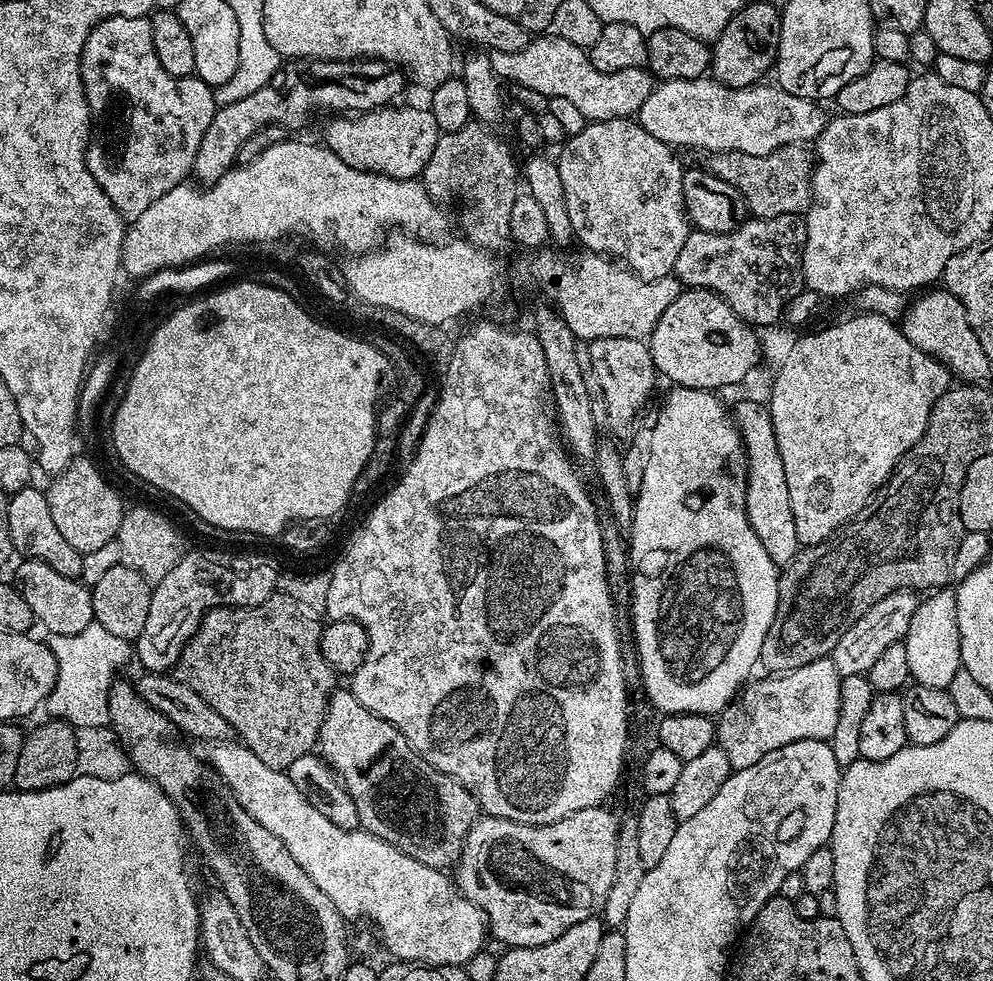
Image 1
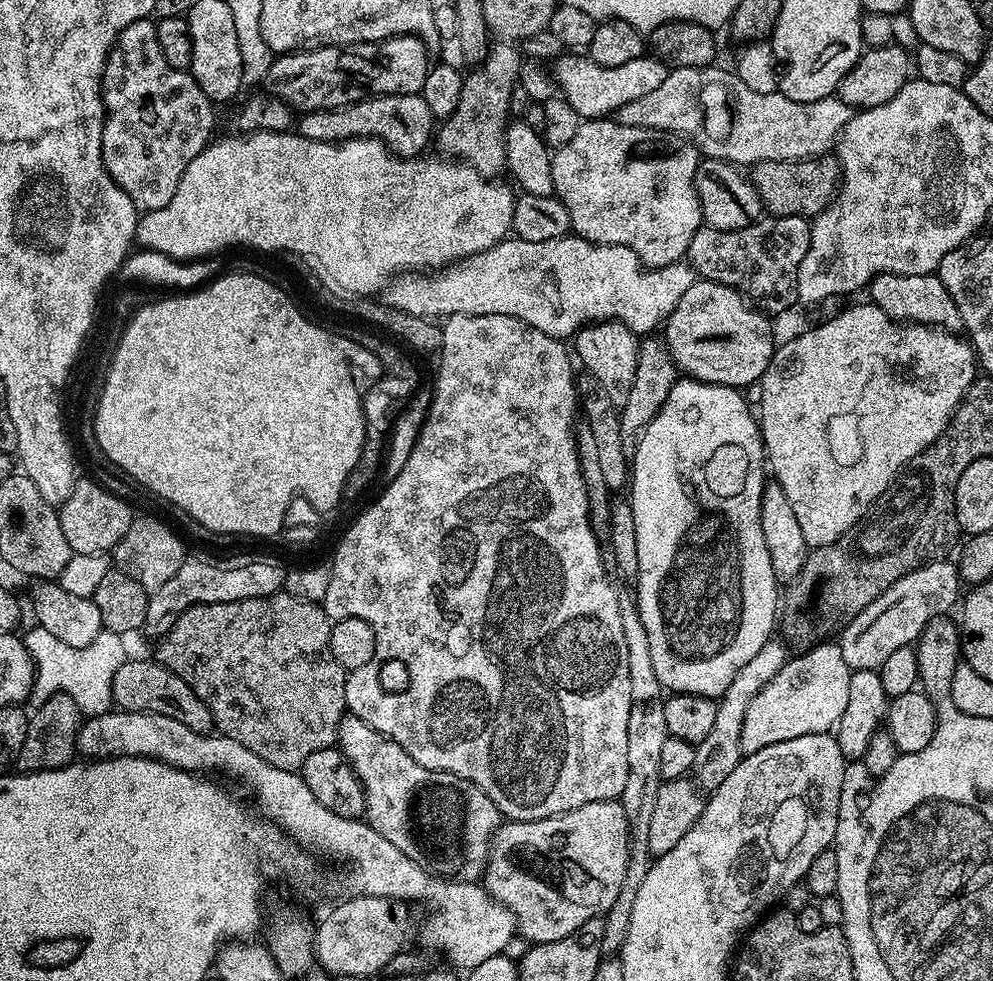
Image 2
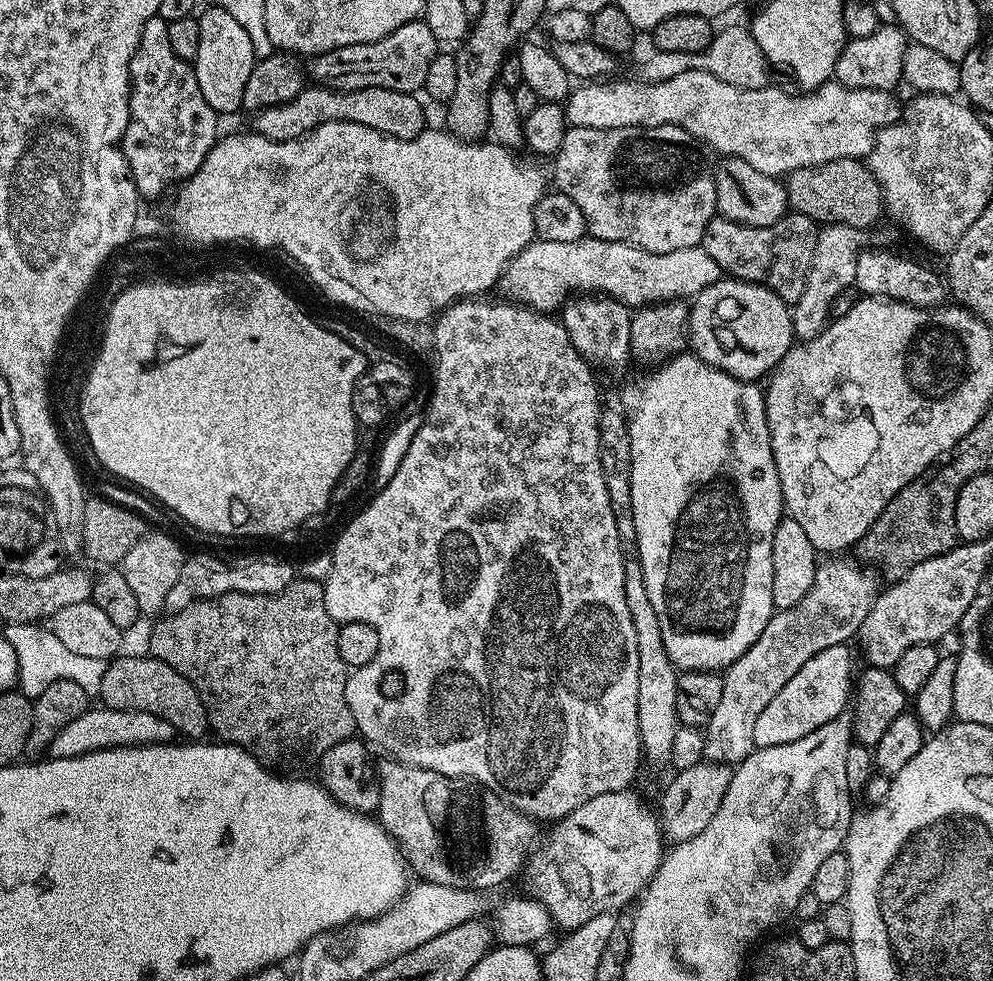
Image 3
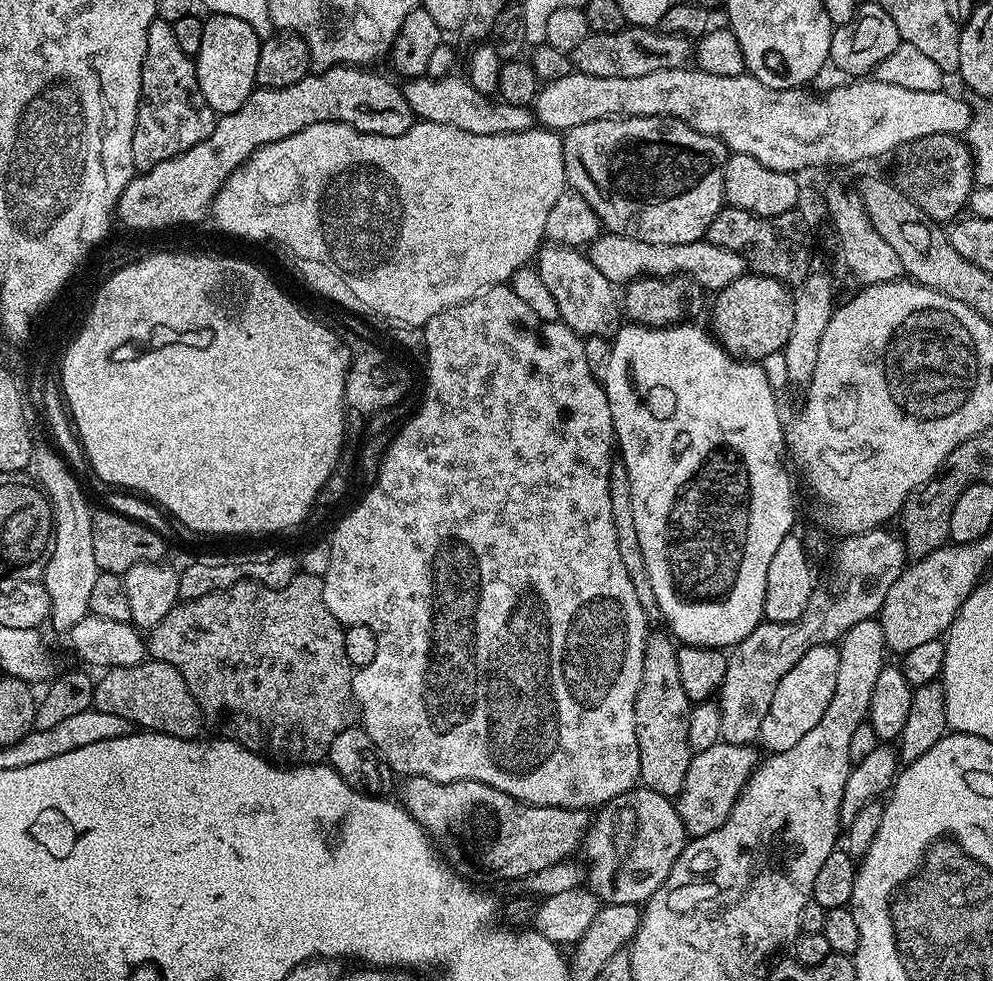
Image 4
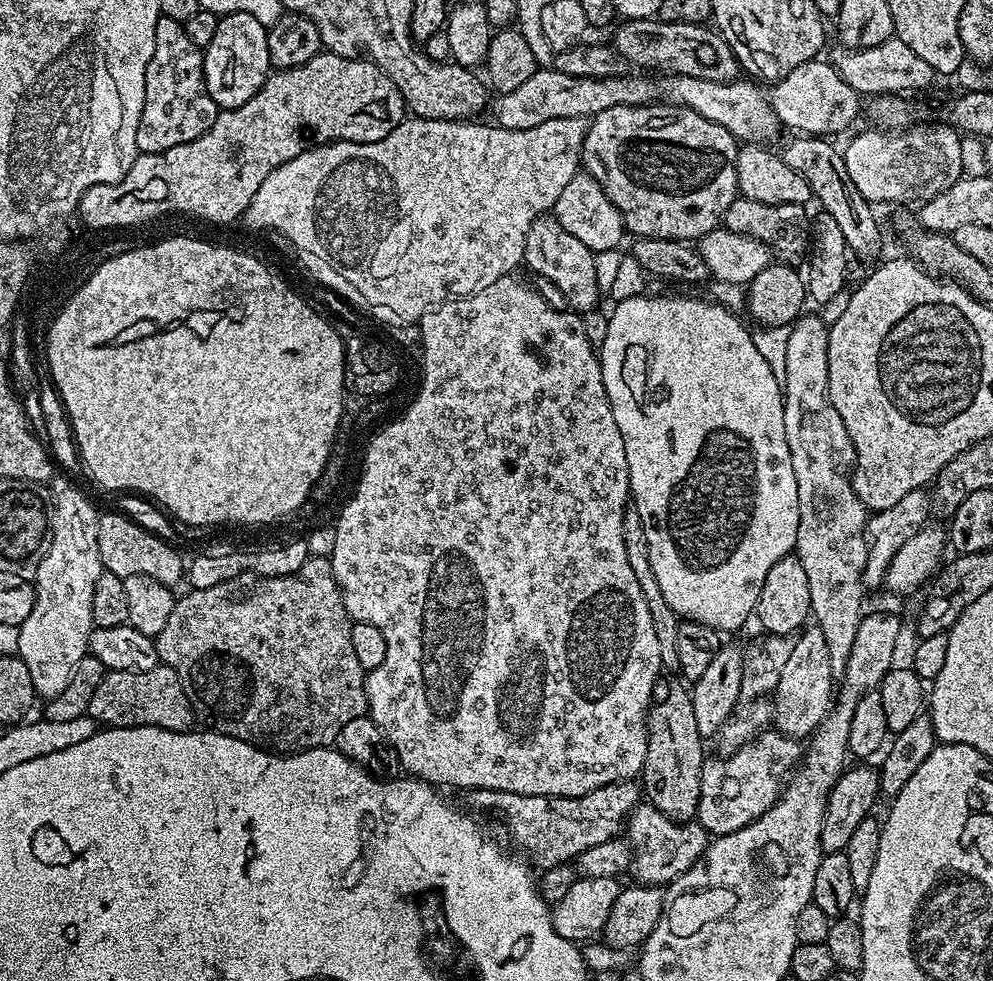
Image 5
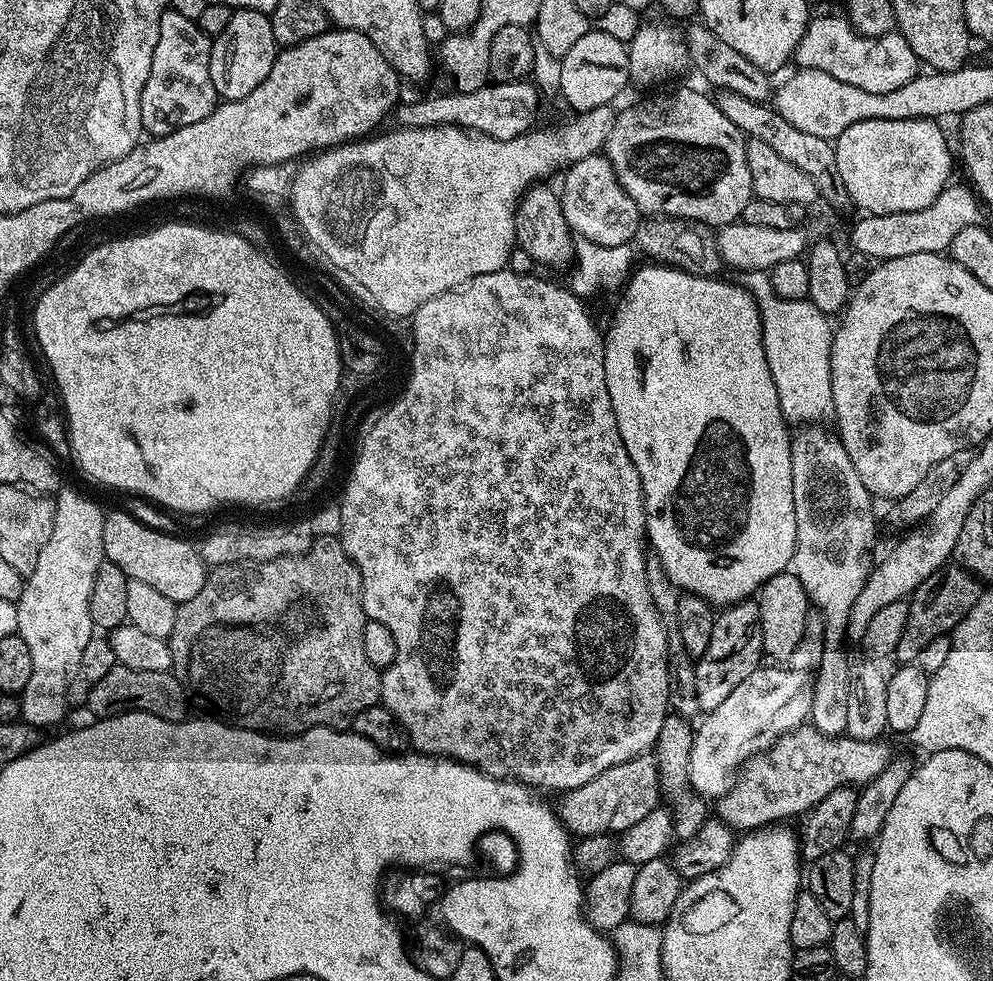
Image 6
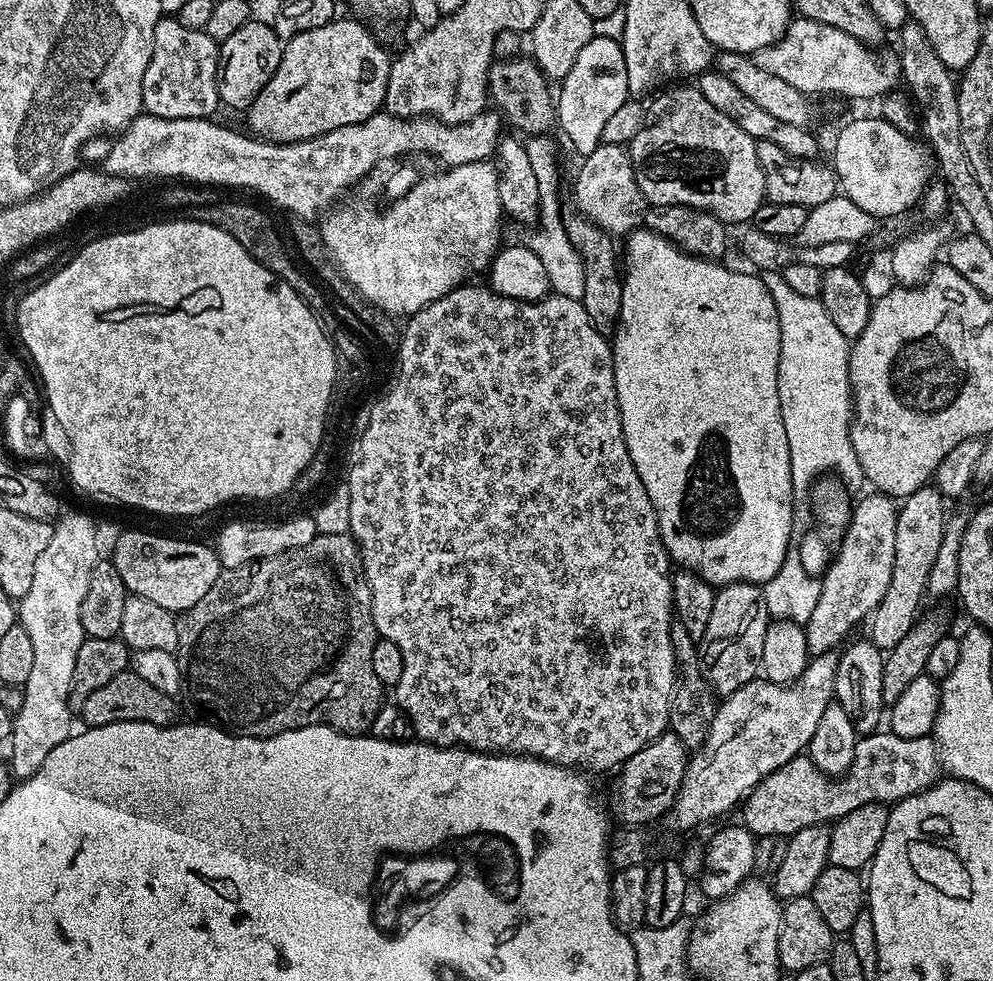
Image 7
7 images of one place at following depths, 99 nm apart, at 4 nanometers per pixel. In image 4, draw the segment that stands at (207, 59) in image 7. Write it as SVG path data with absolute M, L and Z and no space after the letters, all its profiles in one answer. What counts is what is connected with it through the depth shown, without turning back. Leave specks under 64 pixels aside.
M155 19L150 22L150 30L146 34L146 58L142 62L142 86L140 87L140 105L136 115L134 126L134 138L132 139L132 157L136 168L147 170L158 166L158 162L166 162L186 150L190 146L198 146L214 130L218 119L218 113L208 105L206 98L202 98L202 90L198 86L196 77L196 62L193 57L178 46L174 39L174 30L167 20Z

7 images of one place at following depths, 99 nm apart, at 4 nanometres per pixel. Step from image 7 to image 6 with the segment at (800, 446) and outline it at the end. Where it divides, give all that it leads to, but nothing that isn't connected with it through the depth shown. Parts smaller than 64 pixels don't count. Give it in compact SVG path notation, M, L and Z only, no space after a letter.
M745 272L739 277L741 288L756 299L760 311L760 321L764 331L764 349L766 362L770 366L770 378L778 390L778 402L785 420L789 425L812 424L815 420L824 420L833 415L832 405L832 337L833 325L828 325L829 317L807 298L803 300L786 300L772 287L772 277L768 272Z

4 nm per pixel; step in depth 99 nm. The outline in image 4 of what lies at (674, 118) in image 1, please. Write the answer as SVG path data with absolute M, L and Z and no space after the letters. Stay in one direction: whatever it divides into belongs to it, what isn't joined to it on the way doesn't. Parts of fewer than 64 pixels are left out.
M685 66L683 68L671 68L670 70L654 70L654 74L642 74L642 78L600 78L594 74L582 74L575 70L565 76L558 77L556 80L550 80L540 85L540 91L537 92L534 101L534 111L537 121L545 128L551 128L561 134L574 126L582 126L582 122L594 122L595 120L610 120L621 116L673 116L676 120L686 122L694 130L702 134L710 134L724 143L729 153L741 152L750 154L750 158L758 158L762 166L770 166L770 170L779 172L790 172L800 174L803 168L814 168L818 164L856 164L859 160L872 160L875 156L884 156L887 152L892 152L895 148L903 149L914 140L921 140L927 136L936 136L938 133L948 135L959 135L970 126L974 115L974 108L971 108L960 96L955 96L949 90L906 90L903 86L890 86L890 82L882 82L875 78L856 78L845 88L832 88L825 96L811 96L808 90L791 88L785 92L774 90L770 86L762 86L758 78L743 74L736 77L727 77L725 75L710 74L701 72L696 66Z

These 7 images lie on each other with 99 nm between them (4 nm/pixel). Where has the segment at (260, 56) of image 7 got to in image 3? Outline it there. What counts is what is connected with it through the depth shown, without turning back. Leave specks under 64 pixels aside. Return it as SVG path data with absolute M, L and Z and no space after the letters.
M209 6L204 13L199 13L198 54L194 61L198 90L202 90L202 98L210 102L210 106L218 114L241 111L242 90L246 90L246 81L250 78L250 70L254 70L258 57L254 54L254 45L246 30L226 10Z

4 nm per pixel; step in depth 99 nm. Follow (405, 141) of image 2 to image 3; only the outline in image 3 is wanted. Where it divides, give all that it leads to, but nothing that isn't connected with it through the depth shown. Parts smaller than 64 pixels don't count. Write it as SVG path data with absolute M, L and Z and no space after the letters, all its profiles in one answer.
M306 86L294 98L285 104L272 104L255 113L255 135L265 136L271 140L296 140L312 132L320 124L331 120L345 120L358 122L362 126L370 126L387 136L399 140L409 140L425 131L424 108L416 101L417 97L411 92L398 90L382 90L381 88L367 88L366 90L350 90L340 92L336 88L321 88Z

